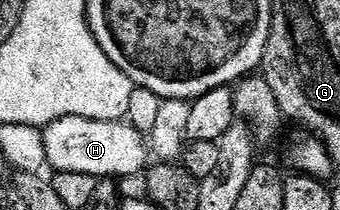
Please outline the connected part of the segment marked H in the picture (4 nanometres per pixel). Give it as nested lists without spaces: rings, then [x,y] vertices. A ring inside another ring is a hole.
[[[63,116],[47,125],[42,132],[44,158],[51,171],[77,172],[97,178],[119,178],[143,173],[150,160],[146,140],[131,124],[118,120],[91,120],[81,116]]]

